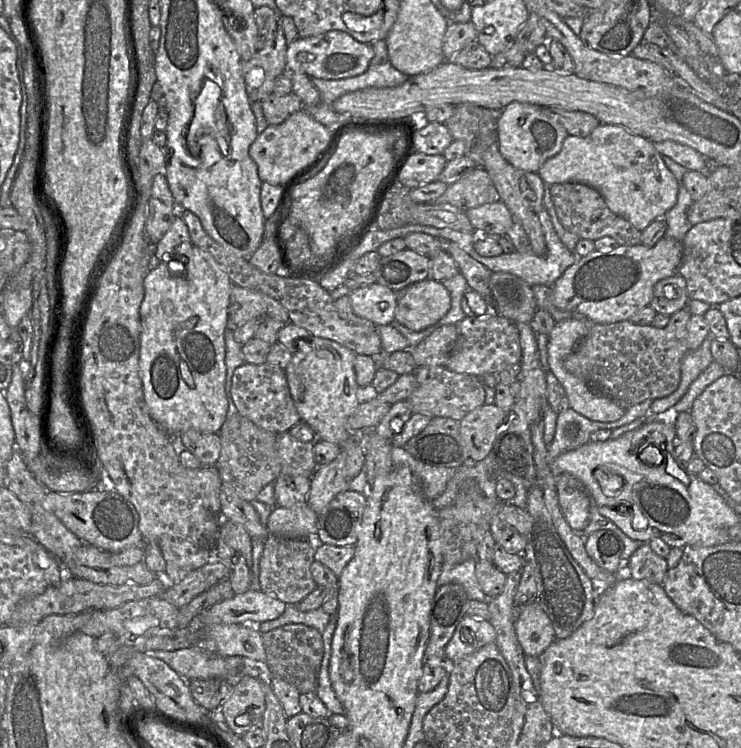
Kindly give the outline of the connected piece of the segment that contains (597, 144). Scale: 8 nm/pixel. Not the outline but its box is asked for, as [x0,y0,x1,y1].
[538,123,679,231]

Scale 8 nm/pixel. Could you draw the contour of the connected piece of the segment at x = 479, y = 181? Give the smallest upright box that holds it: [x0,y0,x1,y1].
[429,167,501,210]

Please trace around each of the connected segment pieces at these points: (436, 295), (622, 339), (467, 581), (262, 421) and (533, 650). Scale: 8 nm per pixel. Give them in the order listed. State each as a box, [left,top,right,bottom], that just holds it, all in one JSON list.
[[395,278,451,331],[564,307,691,408],[438,558,489,604],[231,362,301,432],[515,601,556,657]]

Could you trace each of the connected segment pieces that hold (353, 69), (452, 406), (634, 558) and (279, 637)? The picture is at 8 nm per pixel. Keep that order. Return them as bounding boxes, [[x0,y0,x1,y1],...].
[[286,30,374,80],[406,366,485,421],[628,543,667,585],[262,623,324,694]]

